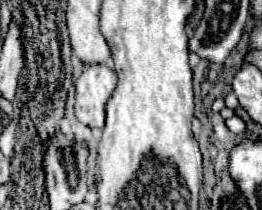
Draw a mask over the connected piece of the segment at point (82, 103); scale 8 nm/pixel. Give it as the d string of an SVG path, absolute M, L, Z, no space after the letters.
M91 64L75 80L75 116L89 128L103 128L105 104L115 92L117 76L105 64Z

